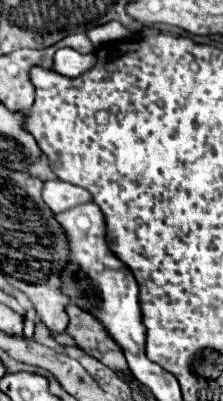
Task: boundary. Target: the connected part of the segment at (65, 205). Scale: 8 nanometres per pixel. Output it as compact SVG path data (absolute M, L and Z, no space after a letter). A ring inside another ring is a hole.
M60 179L44 181L42 199L54 213L62 213L62 211L66 211L70 207L92 201L92 197L90 197L90 193L86 189L76 187L72 183L66 183L66 181L60 181Z

